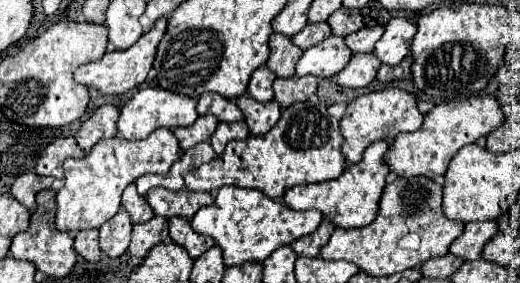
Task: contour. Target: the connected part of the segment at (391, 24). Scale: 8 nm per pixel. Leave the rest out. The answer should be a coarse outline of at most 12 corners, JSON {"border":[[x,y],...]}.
{"border":[[404,17],[388,21],[376,43],[384,65],[398,65],[408,53],[416,25]]}

